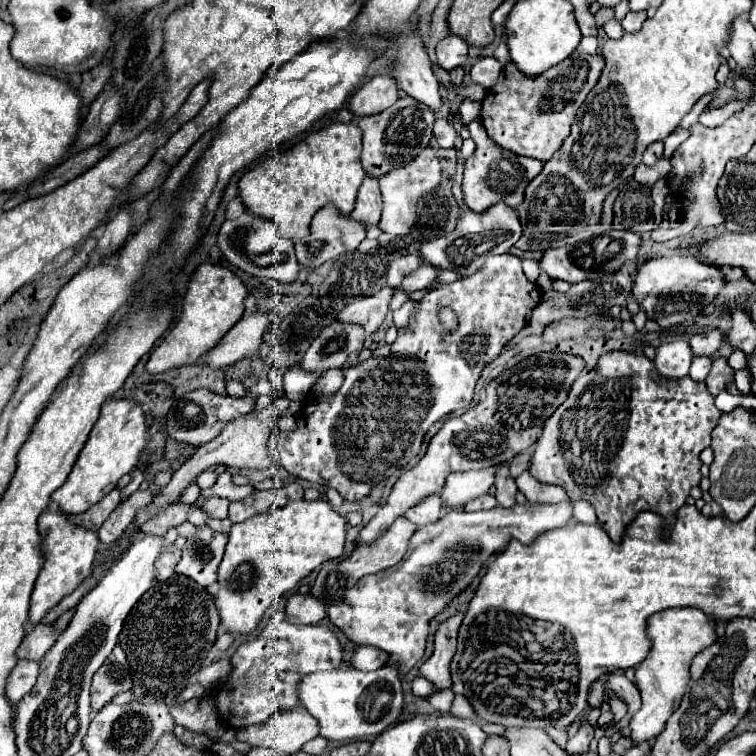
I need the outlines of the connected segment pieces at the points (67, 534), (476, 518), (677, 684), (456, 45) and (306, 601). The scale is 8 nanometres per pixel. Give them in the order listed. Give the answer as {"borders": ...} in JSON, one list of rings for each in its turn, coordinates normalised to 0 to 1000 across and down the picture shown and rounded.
{"borders":[[[[63,673],[50,684],[50,705],[56,710],[53,726],[58,731],[58,747],[53,750],[53,758],[40,790],[37,821],[42,827],[50,827],[69,803],[74,803],[87,787],[93,787],[122,758],[127,729],[132,721],[127,705],[116,700],[106,700],[103,694],[93,692],[90,684],[77,673]]],[[[693,665],[693,668],[677,668],[672,673],[667,671],[653,671],[646,676],[595,676],[582,684],[582,692],[563,694],[553,700],[553,705],[545,710],[542,724],[532,739],[532,745],[524,753],[505,755],[497,761],[479,763],[447,800],[439,800],[434,806],[434,819],[458,837],[458,843],[468,853],[492,853],[513,864],[511,882],[526,880],[526,893],[540,890],[561,866],[563,858],[563,845],[569,840],[569,819],[574,819],[579,811],[585,811],[593,798],[608,787],[635,758],[638,747],[672,724],[675,713],[685,713],[693,721],[701,721],[712,708],[746,697],[749,692],[757,689],[757,665],[735,665],[735,668],[720,668],[720,665]]],[[[881,806],[878,811],[865,811],[857,819],[857,843],[862,848],[862,858],[857,869],[841,882],[849,935],[833,951],[833,978],[839,985],[865,980],[878,967],[884,948],[902,927],[910,903],[910,880],[921,864],[947,848],[944,835],[947,824],[937,821],[926,806]]],[[[593,46],[577,60],[577,86],[587,94],[598,94],[601,89],[608,89],[619,78],[619,60],[608,54],[603,46]]],[[[386,787],[381,792],[378,806],[378,821],[392,827],[418,827],[431,816],[431,803],[418,790],[402,790],[402,787]]]]}

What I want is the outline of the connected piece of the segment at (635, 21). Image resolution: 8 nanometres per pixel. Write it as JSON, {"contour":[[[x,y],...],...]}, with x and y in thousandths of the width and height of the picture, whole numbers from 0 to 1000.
{"contour":[[[847,15],[847,17],[831,17],[825,25],[823,25],[823,36],[828,44],[841,44],[849,38],[849,30],[854,28],[854,17]]]}

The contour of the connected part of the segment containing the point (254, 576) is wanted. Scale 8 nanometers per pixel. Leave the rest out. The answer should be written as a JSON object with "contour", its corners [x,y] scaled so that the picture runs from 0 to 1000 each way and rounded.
{"contour":[[[389,663],[373,673],[354,673],[320,692],[310,692],[296,739],[288,750],[291,779],[283,790],[296,837],[331,840],[347,811],[423,745],[452,734],[458,687],[434,663]]]}

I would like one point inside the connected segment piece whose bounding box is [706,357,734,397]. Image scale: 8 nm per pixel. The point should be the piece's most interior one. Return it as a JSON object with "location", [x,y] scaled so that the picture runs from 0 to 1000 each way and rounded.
{"location":[952,496]}

